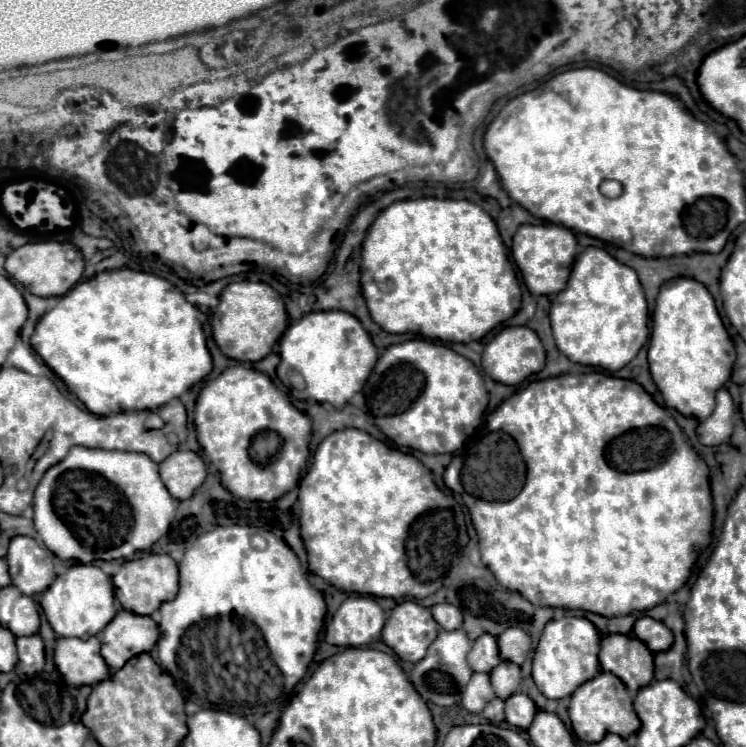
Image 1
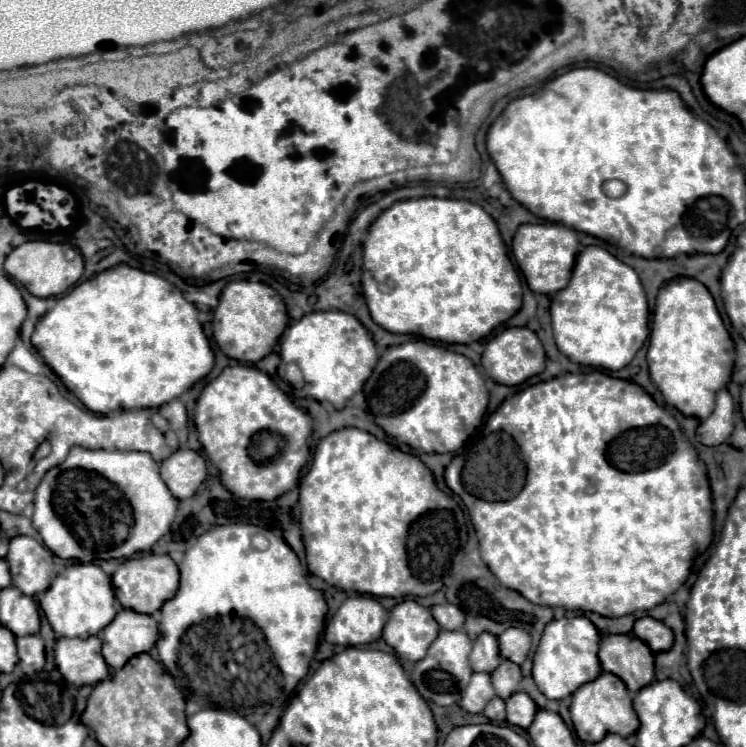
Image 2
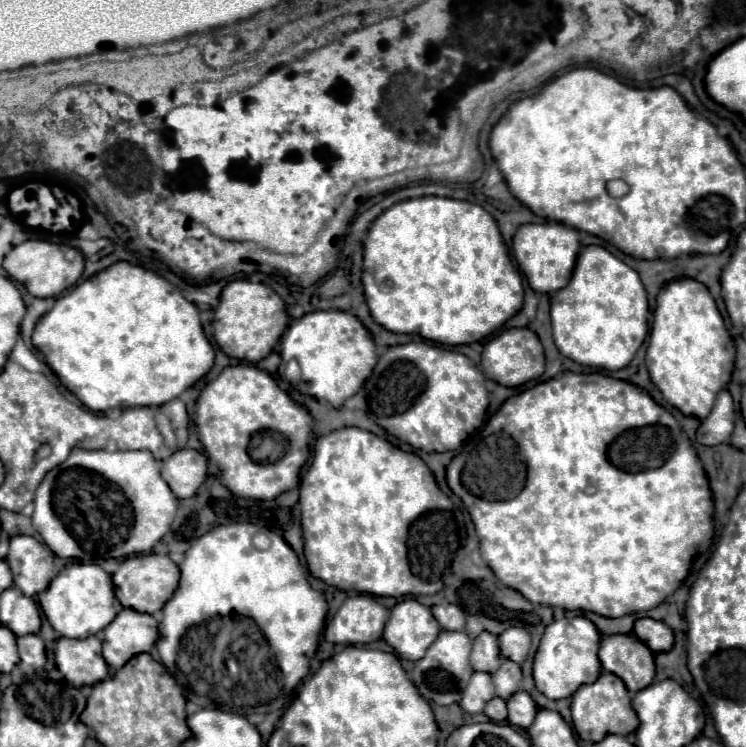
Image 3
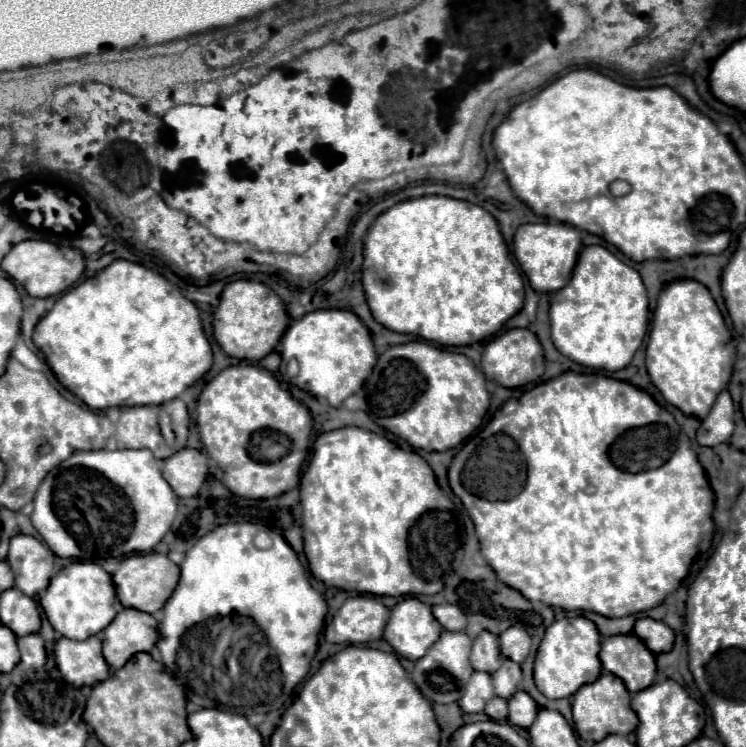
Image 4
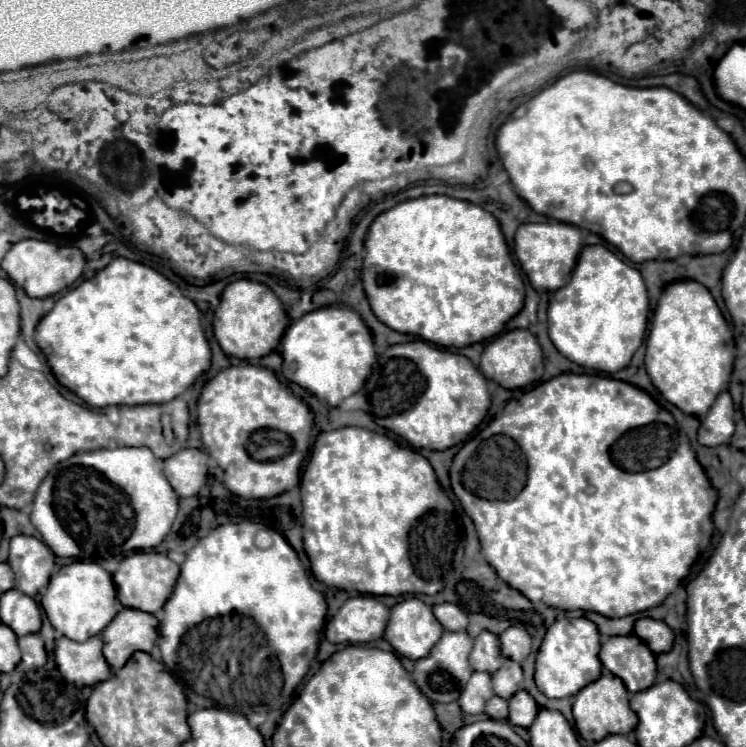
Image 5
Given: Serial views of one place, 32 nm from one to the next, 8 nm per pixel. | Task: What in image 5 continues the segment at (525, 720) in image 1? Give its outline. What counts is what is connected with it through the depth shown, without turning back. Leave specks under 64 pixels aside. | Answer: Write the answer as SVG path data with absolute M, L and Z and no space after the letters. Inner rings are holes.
M526 690L516 692L516 696L512 696L508 704L510 704L510 716L508 716L510 724L522 726L522 728L528 728L540 710L536 700Z

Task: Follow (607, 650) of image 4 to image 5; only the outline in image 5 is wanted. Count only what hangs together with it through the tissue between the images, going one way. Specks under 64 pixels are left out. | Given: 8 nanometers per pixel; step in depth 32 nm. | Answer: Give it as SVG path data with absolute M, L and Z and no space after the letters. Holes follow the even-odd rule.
M612 636L602 644L600 660L606 670L622 678L630 692L650 688L656 678L656 656L636 636Z

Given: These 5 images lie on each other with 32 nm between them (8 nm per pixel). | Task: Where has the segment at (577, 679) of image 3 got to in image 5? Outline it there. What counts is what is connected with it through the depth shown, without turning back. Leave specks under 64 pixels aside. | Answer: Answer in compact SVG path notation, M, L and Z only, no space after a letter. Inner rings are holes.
M562 618L556 620L538 650L536 656L536 686L548 698L568 698L574 696L586 684L592 684L600 678L602 664L598 658L600 652L600 634L594 622L586 618Z

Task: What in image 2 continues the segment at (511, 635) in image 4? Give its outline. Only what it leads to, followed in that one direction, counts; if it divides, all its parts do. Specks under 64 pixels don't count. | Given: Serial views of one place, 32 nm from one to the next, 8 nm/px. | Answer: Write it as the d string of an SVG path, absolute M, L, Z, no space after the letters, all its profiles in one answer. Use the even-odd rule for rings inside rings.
M508 628L498 636L500 642L500 654L506 660L512 660L516 664L522 664L530 650L530 634L522 628Z

